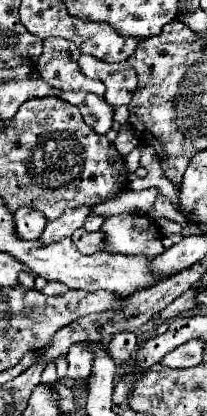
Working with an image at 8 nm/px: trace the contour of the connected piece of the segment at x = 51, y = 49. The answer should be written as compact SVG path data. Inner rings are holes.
M46 38L44 40L44 52L38 58L36 70L40 76L58 90L84 90L104 96L104 84L100 80L92 80L84 76L78 68L80 50L74 46L74 42L64 38Z

